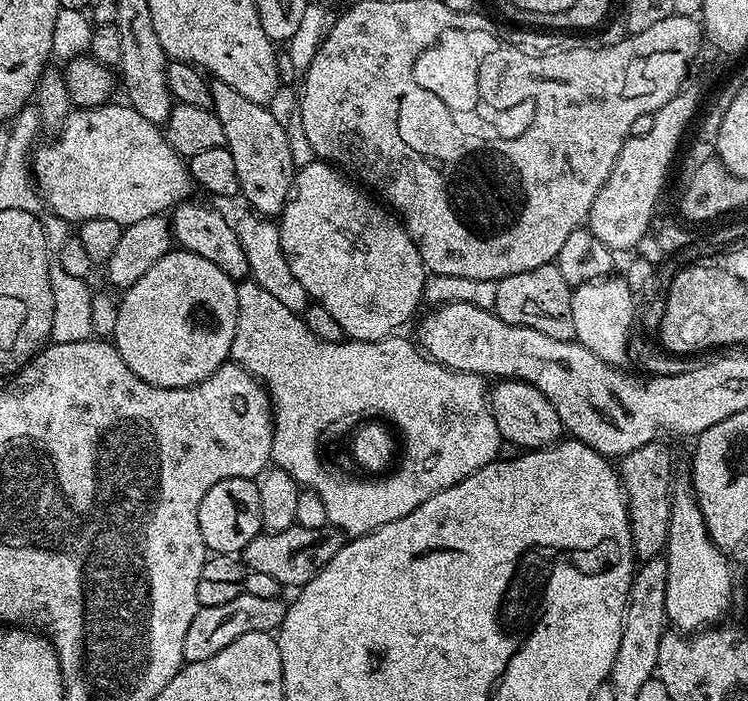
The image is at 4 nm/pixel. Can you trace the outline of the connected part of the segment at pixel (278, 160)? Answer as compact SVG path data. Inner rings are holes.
M213 79L210 84L212 90L212 111L215 112L218 122L222 122L222 130L224 131L224 142L226 147L230 150L230 154L234 158L234 166L238 169L238 182L240 183L239 195L245 196L248 199L248 204L253 213L259 214L265 218L279 217L280 213L284 210L284 203L287 202L288 196L292 192L292 182L294 173L297 171L298 165L292 161L292 151L290 150L290 138L288 137L288 130L285 121L280 121L274 113L271 112L271 107L259 104L258 102L250 102L250 98L242 98L242 94L238 94L238 90L234 90L230 86L226 86L226 82Z

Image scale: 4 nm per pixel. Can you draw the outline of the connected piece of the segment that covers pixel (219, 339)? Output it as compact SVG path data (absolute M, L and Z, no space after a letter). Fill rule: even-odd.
M183 250L167 252L134 286L127 288L121 295L124 297L119 297L117 325L110 336L118 354L122 354L122 362L126 362L138 378L159 388L191 388L202 382L231 357L238 318L236 286L237 281L198 254Z

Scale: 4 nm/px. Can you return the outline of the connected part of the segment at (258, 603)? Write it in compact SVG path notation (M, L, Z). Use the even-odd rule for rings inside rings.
M244 591L238 598L226 602L223 606L206 606L194 614L194 622L190 622L190 630L186 630L186 642L182 644L182 654L189 664L202 662L206 658L214 658L218 650L230 646L242 634L251 632L271 632L275 633L279 629L280 623L284 620L284 615L288 609L288 604L283 599L274 598L254 598L254 594Z

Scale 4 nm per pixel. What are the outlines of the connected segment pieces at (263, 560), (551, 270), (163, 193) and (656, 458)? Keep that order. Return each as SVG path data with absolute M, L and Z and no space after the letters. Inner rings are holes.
M293 526L281 532L261 531L259 536L254 537L245 546L242 563L248 572L271 574L274 578L278 578L278 582L285 589L299 590L324 569L326 562L330 562L330 558L338 554L338 550L345 542L345 533L331 526L322 530L306 530Z
M555 263L543 264L534 270L510 274L497 280L494 311L507 324L521 324L527 328L542 330L542 334L550 334L550 338L571 340L576 335L572 309L573 291L573 285L568 284L566 278L562 278Z
M116 103L73 110L58 135L32 152L31 176L51 215L69 222L110 218L127 226L167 213L194 192L185 157L170 147L163 131L127 103Z
M661 442L638 446L619 461L620 483L628 501L628 520L632 523L632 551L641 561L653 560L668 547L670 510L673 489L668 489L668 475L672 472L672 452Z

